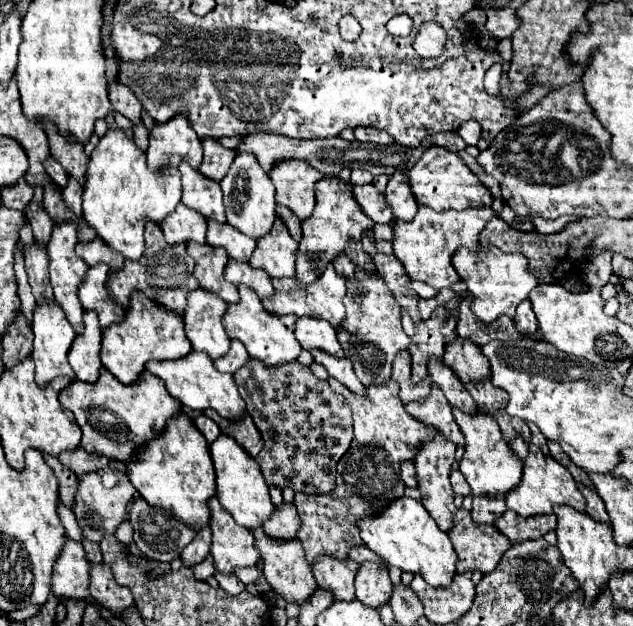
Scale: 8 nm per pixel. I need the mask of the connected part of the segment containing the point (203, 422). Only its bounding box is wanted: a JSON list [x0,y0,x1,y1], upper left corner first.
[194,416,220,444]

